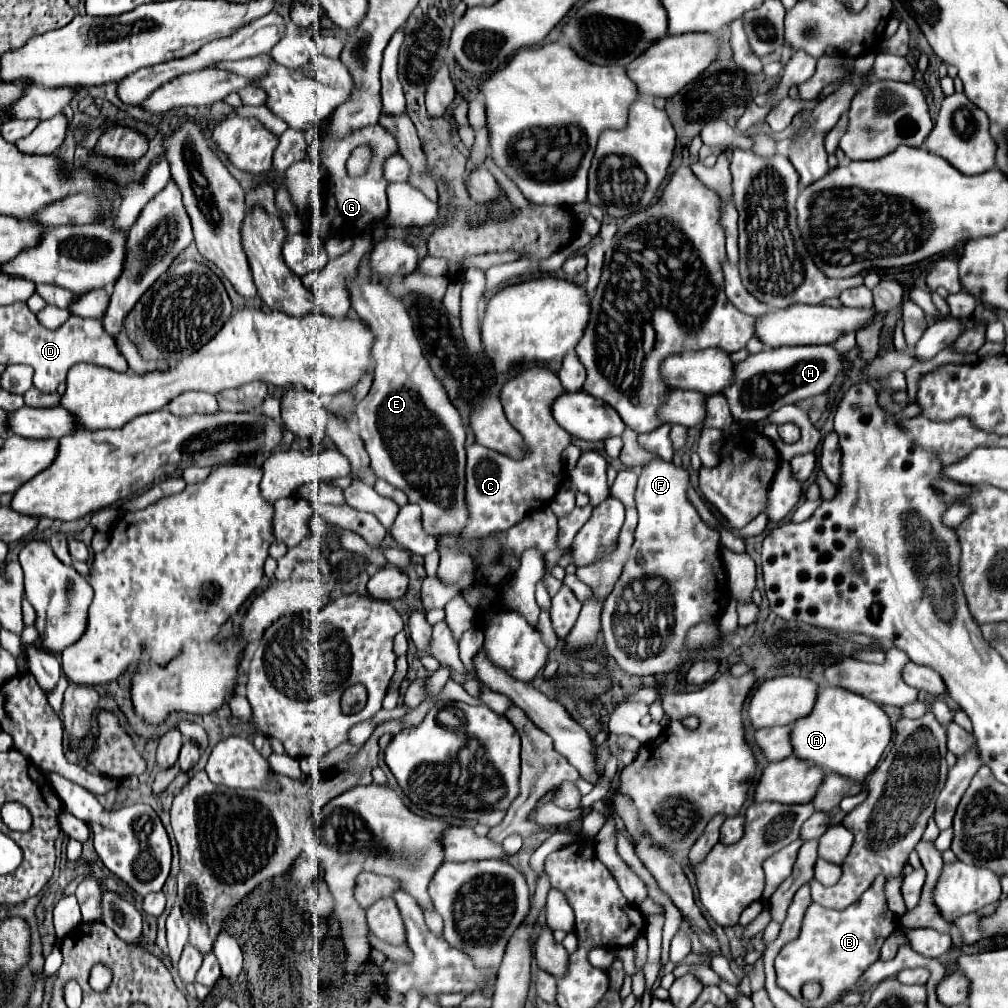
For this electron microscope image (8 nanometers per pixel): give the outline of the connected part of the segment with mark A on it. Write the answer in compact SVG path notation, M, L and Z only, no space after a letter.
M821 687L811 713L789 727L793 757L809 761L821 771L833 771L851 783L863 783L877 767L893 731L889 717L877 703L843 687Z

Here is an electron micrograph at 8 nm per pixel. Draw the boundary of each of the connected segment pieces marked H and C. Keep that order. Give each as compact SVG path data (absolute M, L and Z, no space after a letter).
M833 345L763 349L761 353L749 355L745 361L735 363L735 379L721 391L721 395L727 399L735 421L763 421L771 411L777 411L783 405L825 393L833 385L835 377L843 371L843 363L845 355L839 353Z
M545 367L523 369L517 377L509 379L501 389L501 405L509 423L521 433L527 451L523 459L509 459L479 443L467 447L467 503L469 523L455 535L463 539L487 537L517 525L531 511L549 505L565 481L561 455L571 443L571 437L551 417L551 403L565 393L557 375Z

